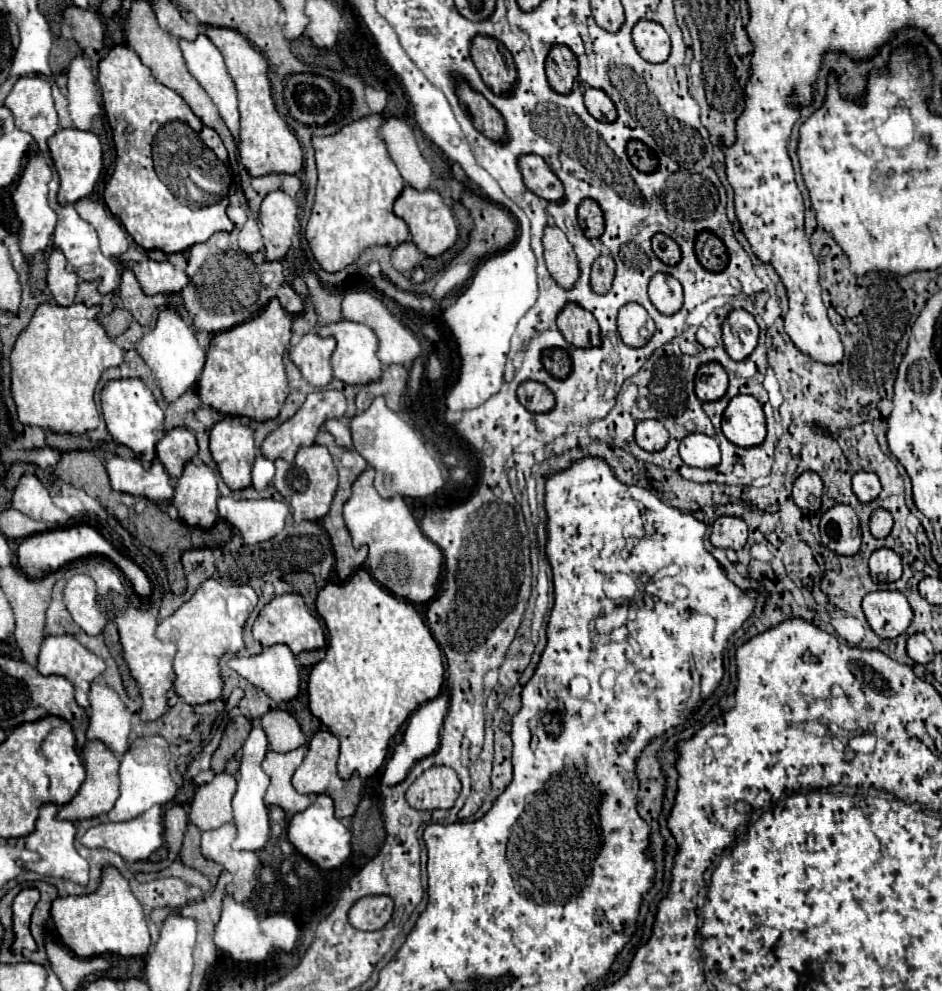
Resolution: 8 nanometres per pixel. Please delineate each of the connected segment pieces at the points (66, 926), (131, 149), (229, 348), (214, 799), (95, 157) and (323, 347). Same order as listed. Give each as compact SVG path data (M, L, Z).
M106 868L102 874L102 882L96 892L86 894L86 896L66 896L66 898L56 898L52 902L52 920L54 926L62 938L62 942L80 958L90 958L90 956L100 956L100 954L118 954L122 958L142 958L148 954L150 948L150 934L148 934L148 924L144 918L144 910L138 902L138 898L132 894L128 880L116 870L116 868Z
M114 46L108 52L108 56L100 62L98 82L102 88L108 124L112 126L118 160L112 178L106 182L104 203L116 218L120 218L134 242L146 250L158 248L166 254L172 254L184 252L194 244L206 242L214 232L230 232L234 224L226 216L228 198L220 198L218 202L202 208L190 208L188 204L182 204L154 172L151 146L156 134L152 139L152 128L160 128L164 122L172 120L182 120L188 122L188 126L204 128L204 124L200 124L200 120L192 114L184 98L160 84L152 76L150 68L142 64L138 54L126 46Z
M276 298L270 300L258 316L230 330L218 332L210 342L206 366L198 382L200 400L222 414L248 416L258 422L276 418L288 396L282 354L290 344L290 334L292 316Z
M228 772L216 774L212 782L200 786L190 806L190 822L202 832L216 830L232 822L232 798L236 794L236 778Z
M70 128L70 130L58 130L52 138L48 138L48 148L50 148L52 162L54 162L58 176L60 176L58 202L62 206L66 206L66 204L74 204L80 198L88 196L94 190L94 184L96 184L100 170L102 170L100 140L92 132L82 132L82 130Z
M304 334L298 344L294 344L288 354L290 360L300 368L302 376L316 388L324 388L332 380L330 358L336 348L334 338L322 338L318 334Z

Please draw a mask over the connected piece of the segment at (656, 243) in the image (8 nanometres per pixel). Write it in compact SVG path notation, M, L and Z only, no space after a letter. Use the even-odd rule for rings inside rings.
M656 234L656 238L652 238L652 248L654 254L668 266L676 266L682 260L680 246L676 246L676 242L664 234Z

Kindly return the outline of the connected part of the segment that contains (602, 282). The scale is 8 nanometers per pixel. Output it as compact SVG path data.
M598 256L592 264L592 276L590 276L592 290L596 294L606 294L612 286L614 274L616 274L616 266L612 256Z

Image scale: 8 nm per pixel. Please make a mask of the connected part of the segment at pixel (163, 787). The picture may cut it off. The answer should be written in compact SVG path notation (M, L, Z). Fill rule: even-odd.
M162 736L138 738L130 744L120 764L120 798L116 806L108 812L108 818L112 822L132 820L156 804L164 806L166 802L170 802L176 796L178 786L174 784L170 776L168 760L170 760L170 750L168 750L168 742Z

